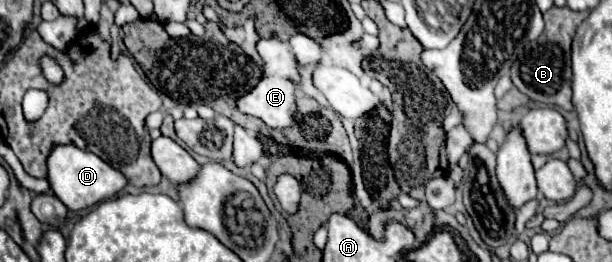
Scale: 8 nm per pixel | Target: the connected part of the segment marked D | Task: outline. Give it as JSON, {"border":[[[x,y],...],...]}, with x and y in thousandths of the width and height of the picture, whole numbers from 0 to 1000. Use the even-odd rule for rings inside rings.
{"border":[[[98,546],[88,553],[82,569],[75,630],[78,630],[78,676],[75,683],[82,698],[85,737],[114,805],[134,805],[134,798],[144,798],[144,790],[163,775],[163,767],[173,767],[209,706],[209,691],[199,660],[183,645],[176,622],[170,622],[150,576],[137,576],[124,553],[98,553]]]}

